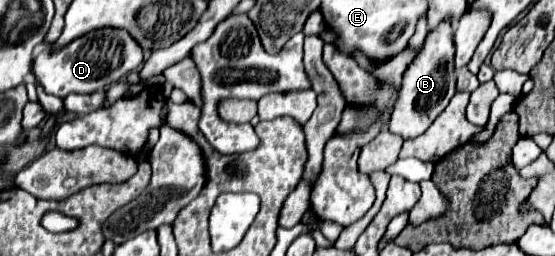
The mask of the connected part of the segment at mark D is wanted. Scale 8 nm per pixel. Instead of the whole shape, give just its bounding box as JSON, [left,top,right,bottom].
[33,28,143,98]

